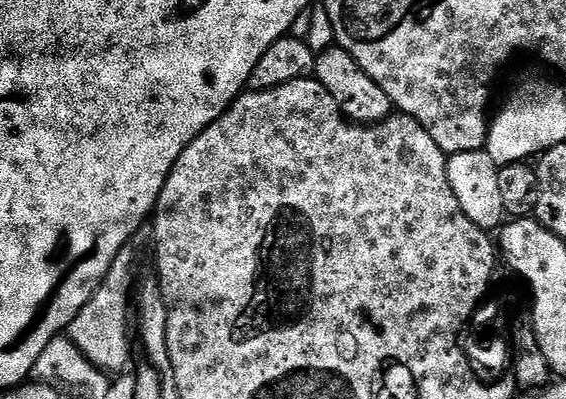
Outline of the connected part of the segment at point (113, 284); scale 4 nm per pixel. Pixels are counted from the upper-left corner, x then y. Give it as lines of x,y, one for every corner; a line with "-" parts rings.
145,223
140,226
135,234
134,241
126,243
125,246
118,251
116,258
113,260
113,266
109,268
108,274
102,280
101,286
98,287
93,294
93,298
89,300
82,307
82,310
74,318
73,322
67,328
66,335
69,336
70,340
77,346
92,365
99,370
107,374
122,373
124,368
129,362
129,336
127,334
127,312
129,310
129,292
133,290
133,284
131,288
131,274
133,272
133,264
135,262
135,254
137,252
136,246
147,245
152,241
153,228
150,223

